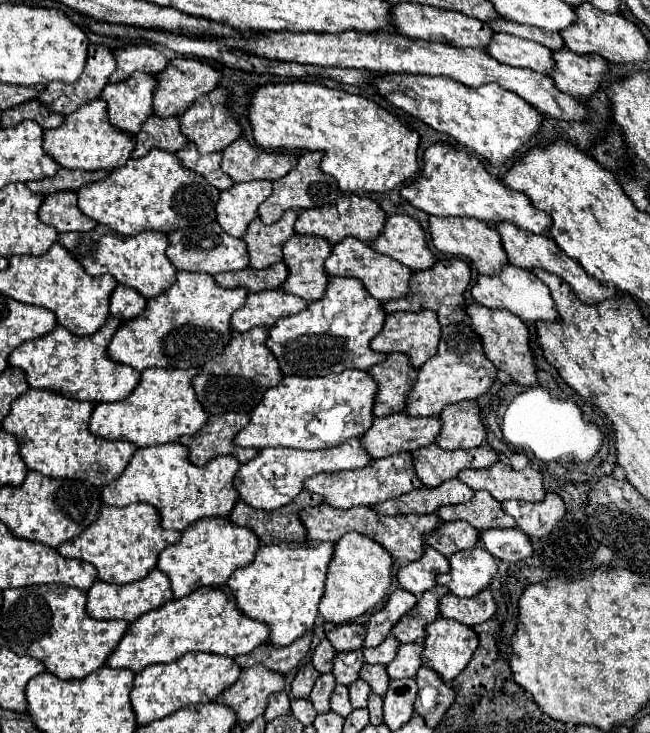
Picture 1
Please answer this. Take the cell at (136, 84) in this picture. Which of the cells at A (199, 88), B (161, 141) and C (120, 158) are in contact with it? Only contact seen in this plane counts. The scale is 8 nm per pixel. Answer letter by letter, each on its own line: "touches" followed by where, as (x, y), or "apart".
A: touches (152, 94)
B: touches (142, 124)
C: touches (110, 121)

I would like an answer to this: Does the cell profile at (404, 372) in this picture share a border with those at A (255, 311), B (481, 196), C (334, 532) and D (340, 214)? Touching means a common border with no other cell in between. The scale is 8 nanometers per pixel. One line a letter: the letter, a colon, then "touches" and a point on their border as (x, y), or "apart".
A: apart
B: apart
C: apart
D: apart

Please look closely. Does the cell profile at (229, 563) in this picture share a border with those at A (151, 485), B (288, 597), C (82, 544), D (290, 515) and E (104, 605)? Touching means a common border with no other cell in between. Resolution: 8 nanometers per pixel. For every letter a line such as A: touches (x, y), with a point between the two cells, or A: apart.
A: touches (203, 518)
B: touches (244, 566)
C: touches (167, 546)
D: touches (246, 526)
E: touches (168, 580)

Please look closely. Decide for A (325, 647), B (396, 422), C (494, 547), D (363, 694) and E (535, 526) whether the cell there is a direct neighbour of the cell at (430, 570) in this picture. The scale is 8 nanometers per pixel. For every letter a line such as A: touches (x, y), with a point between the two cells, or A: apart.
A: apart
B: apart
C: apart
D: apart
E: apart

